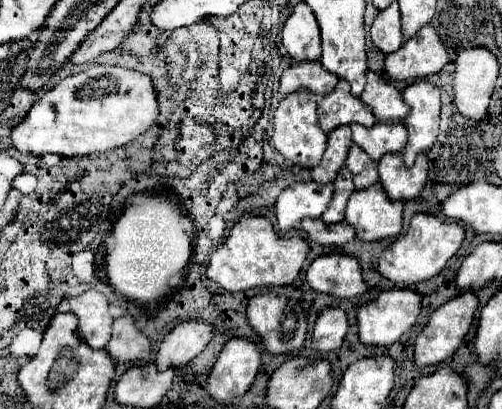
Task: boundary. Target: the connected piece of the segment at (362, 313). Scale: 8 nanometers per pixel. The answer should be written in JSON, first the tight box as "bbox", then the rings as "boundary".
{"bbox":[358,288,422,346],"boundary":[[[392,288],[382,292],[378,298],[366,302],[358,310],[358,334],[366,346],[388,346],[394,344],[404,332],[412,328],[422,308],[422,296],[412,288]]]}

